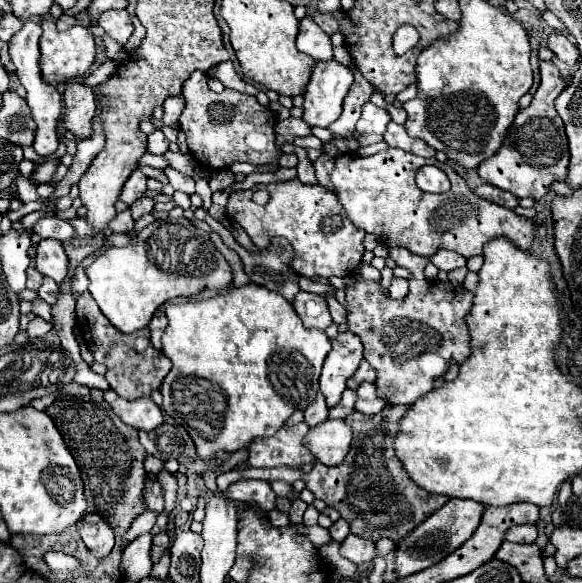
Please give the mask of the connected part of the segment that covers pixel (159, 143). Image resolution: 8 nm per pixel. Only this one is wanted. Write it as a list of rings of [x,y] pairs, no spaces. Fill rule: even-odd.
[[[156,129],[154,133],[148,135],[148,153],[164,155],[166,151],[168,151],[168,139],[164,137],[164,133],[160,129]]]

